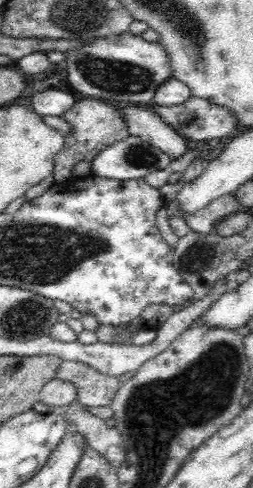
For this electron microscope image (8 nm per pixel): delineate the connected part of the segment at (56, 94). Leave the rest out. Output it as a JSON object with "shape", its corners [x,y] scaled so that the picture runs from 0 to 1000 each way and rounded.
{"shape":[[[233,176],[217,182],[142,189],[126,195],[119,213],[170,240],[245,238],[253,230],[269,230],[269,223],[292,217],[300,207],[292,189],[253,176]]]}

